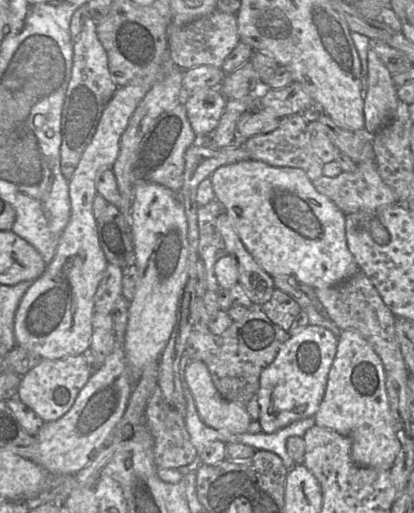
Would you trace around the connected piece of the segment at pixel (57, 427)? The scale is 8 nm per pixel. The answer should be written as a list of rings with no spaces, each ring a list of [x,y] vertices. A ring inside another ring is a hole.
[[[121,295],[110,311],[112,333],[117,341],[100,369],[91,374],[70,410],[61,418],[44,423],[35,436],[35,453],[30,460],[53,475],[74,475],[87,466],[126,410],[132,390],[123,348],[123,337],[128,324],[128,305],[129,301]]]

